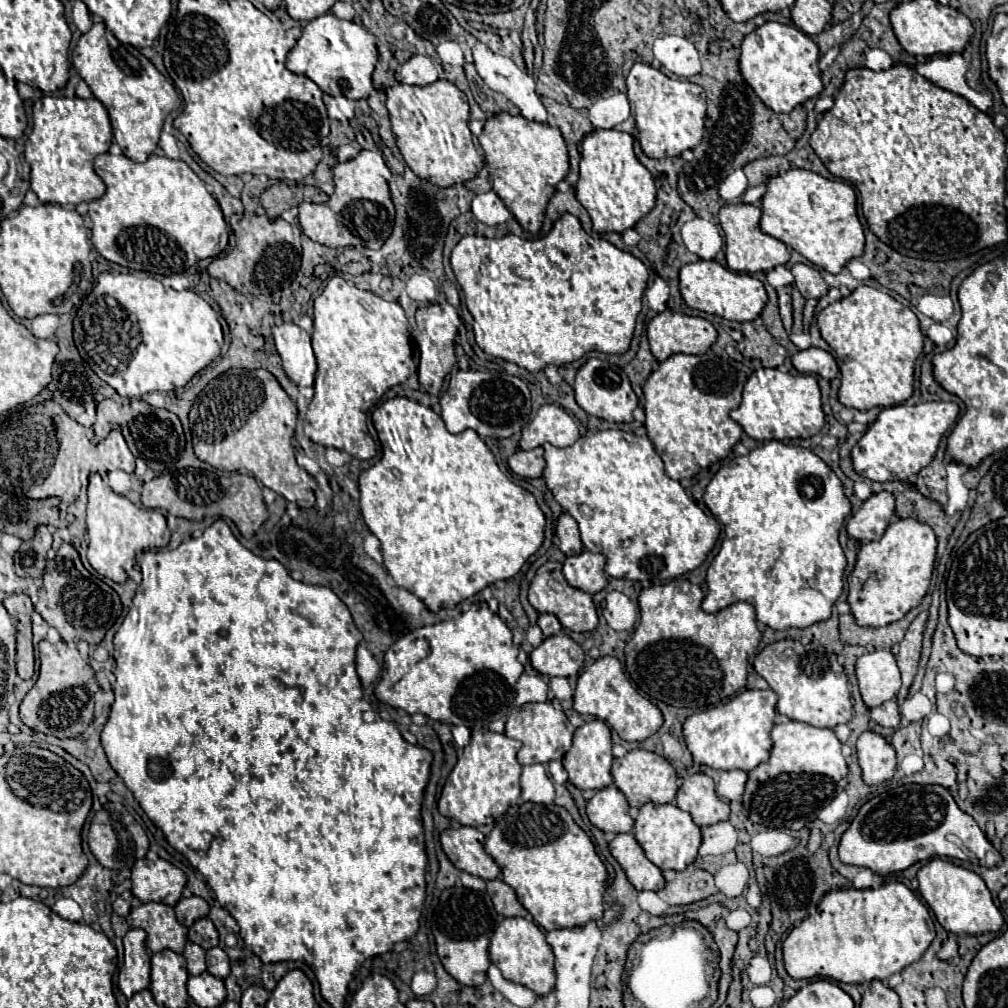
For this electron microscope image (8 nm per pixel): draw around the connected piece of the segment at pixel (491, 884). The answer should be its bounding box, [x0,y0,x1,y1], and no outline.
[487,878,529,916]

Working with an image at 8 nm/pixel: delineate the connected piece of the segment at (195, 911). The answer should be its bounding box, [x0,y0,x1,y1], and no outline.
[175,896,209,926]

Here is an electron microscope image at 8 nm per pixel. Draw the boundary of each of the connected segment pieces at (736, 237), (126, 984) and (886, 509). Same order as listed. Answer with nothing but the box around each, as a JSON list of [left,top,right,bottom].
[[719,204,789,274],[117,928,151,998],[847,492,895,542]]

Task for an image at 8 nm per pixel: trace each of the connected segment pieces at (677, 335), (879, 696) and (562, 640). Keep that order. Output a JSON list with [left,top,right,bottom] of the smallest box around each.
[[647,310,717,360],[857,650,901,708],[531,634,583,676]]

